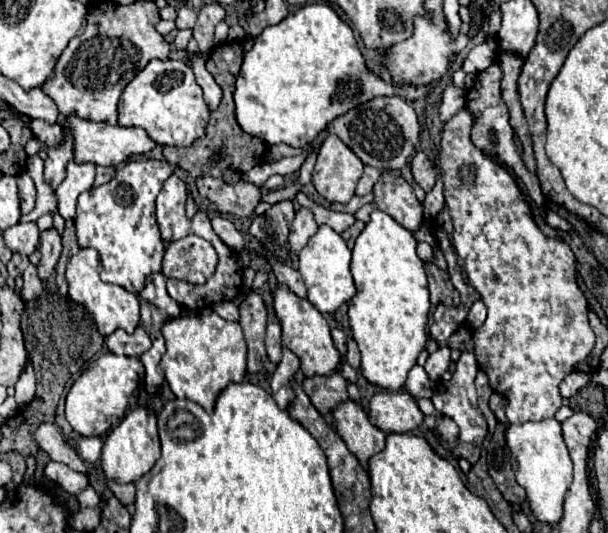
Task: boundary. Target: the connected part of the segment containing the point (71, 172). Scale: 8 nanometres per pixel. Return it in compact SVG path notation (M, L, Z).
M74 160L68 162L66 168L66 178L64 182L56 188L56 198L58 198L58 212L64 220L74 220L76 216L76 200L82 192L90 190L94 184L94 170L96 166L92 162L78 164Z

